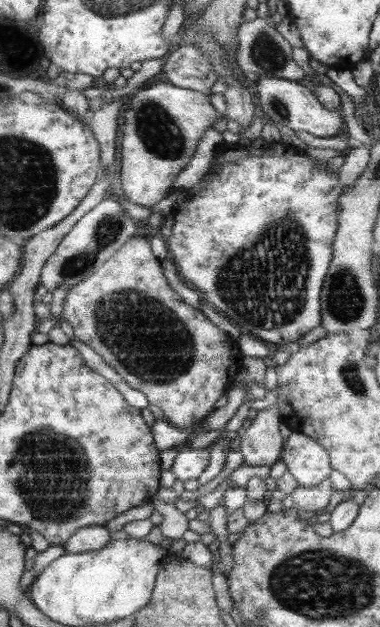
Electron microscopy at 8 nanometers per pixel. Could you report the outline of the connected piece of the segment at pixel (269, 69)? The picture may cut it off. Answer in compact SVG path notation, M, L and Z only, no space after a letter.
M257 17L248 22L242 21L238 28L237 41L238 66L250 77L276 77L294 82L304 79L304 71L293 61L294 48L266 19Z

